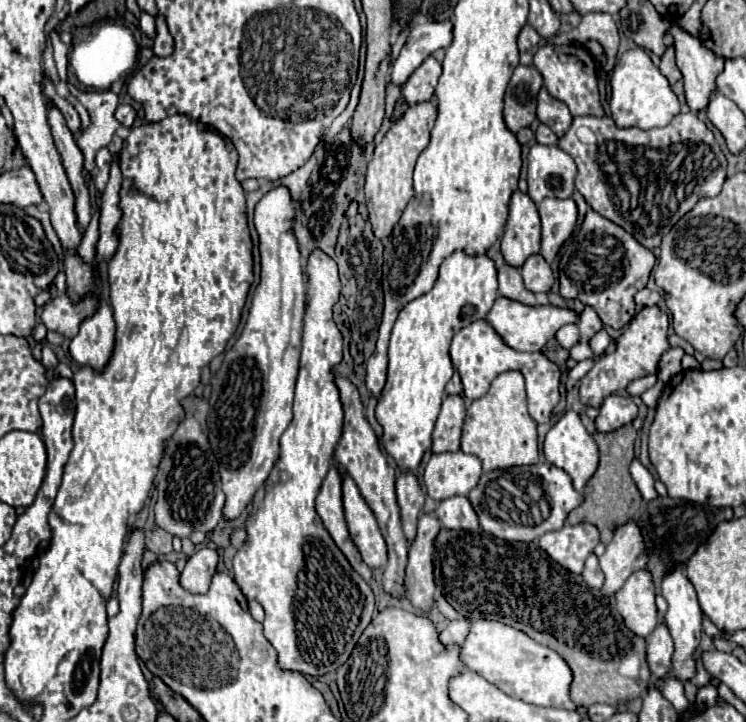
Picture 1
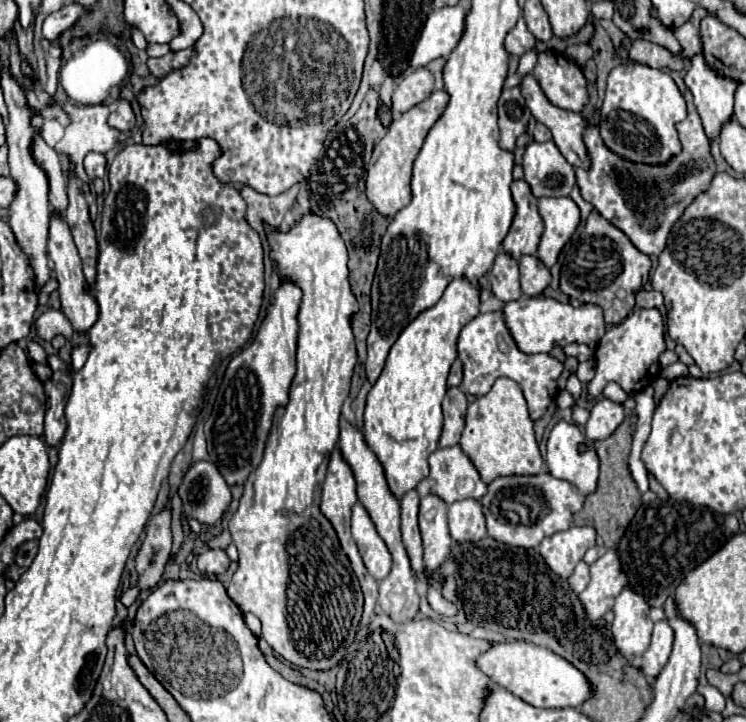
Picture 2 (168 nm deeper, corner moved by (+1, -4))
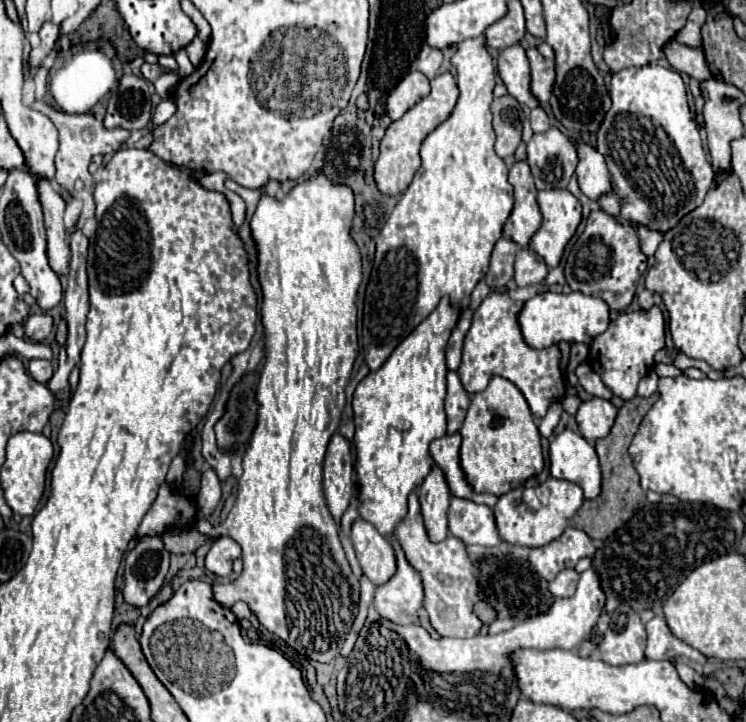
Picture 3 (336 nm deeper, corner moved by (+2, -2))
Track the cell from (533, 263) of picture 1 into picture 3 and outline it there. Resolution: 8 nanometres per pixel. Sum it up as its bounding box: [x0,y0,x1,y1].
[514,250,548,286]

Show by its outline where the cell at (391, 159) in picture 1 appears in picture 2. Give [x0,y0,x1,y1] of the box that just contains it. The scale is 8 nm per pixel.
[367,90,449,216]

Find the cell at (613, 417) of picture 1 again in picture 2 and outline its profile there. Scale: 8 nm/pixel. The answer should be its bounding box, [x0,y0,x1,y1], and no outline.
[585,398,625,440]

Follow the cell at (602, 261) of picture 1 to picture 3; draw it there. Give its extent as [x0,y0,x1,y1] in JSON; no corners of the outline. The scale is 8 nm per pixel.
[564,210,646,312]

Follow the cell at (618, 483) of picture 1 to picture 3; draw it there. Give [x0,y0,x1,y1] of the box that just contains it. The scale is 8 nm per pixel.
[570,396,654,540]

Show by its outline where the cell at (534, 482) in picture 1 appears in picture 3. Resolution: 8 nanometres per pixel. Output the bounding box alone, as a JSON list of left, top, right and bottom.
[492,478,584,548]

